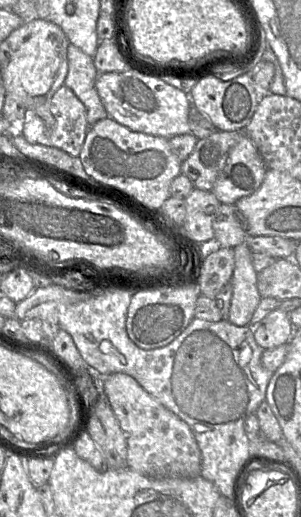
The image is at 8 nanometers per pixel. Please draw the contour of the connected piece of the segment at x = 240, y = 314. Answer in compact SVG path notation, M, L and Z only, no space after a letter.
M246 242L233 248L234 270L230 280L233 293L229 308L228 321L236 326L248 326L260 302L261 296L257 288L257 272Z

